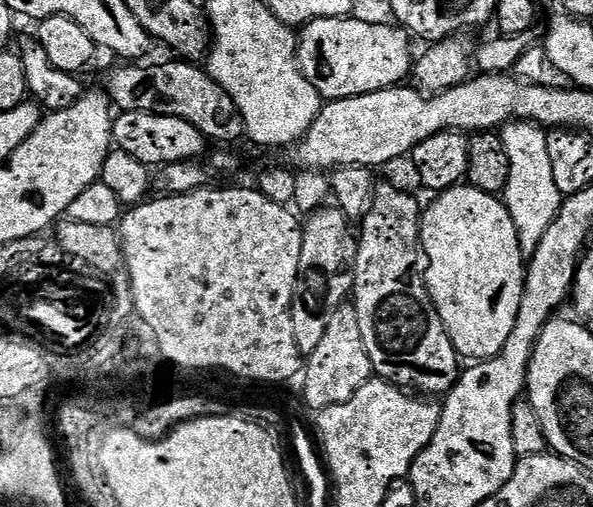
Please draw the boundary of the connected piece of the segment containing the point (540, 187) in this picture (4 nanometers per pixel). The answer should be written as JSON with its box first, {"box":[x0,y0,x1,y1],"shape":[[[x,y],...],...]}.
{"box":[500,119,564,259],"shape":[[[518,119],[501,128],[500,134],[509,161],[508,184],[503,191],[502,200],[516,227],[523,256],[529,259],[534,255],[544,233],[548,231],[548,226],[554,223],[564,197],[553,180],[547,132],[539,124]]]}

